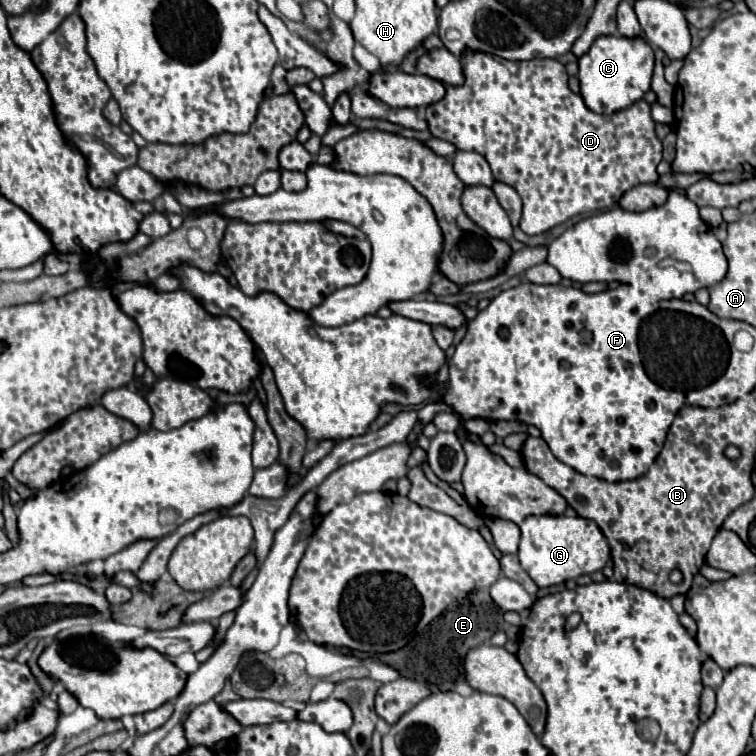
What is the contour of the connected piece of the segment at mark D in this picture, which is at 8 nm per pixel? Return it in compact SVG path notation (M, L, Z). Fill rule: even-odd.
M466 49L462 55L460 55L460 61L462 61L462 69L464 69L464 85L448 85L446 87L446 97L444 101L438 101L436 105L432 107L426 107L426 121L428 121L428 131L432 133L432 137L436 139L444 139L448 143L452 143L456 149L462 149L462 151L476 151L480 155L486 157L490 169L492 169L492 175L496 181L502 181L502 183L508 183L512 185L520 199L522 199L522 219L520 219L520 229L528 235L538 235L538 233L544 233L548 229L552 229L554 225L560 225L562 221L578 215L578 213L586 213L586 211L596 211L596 209L606 209L606 207L616 207L620 197L640 185L640 183L656 183L658 181L658 173L656 173L656 165L660 163L662 159L662 143L660 139L656 137L656 131L654 131L654 121L650 117L650 105L640 99L636 101L634 105L630 105L628 109L622 109L622 111L616 111L614 115L598 115L594 111L590 111L586 105L584 105L584 99L580 95L574 95L568 87L568 73L566 73L566 67L556 61L556 59L530 59L530 61L508 61L508 59L502 59L502 57L496 57L496 55L490 55L490 53L480 53L480 51L470 51Z

